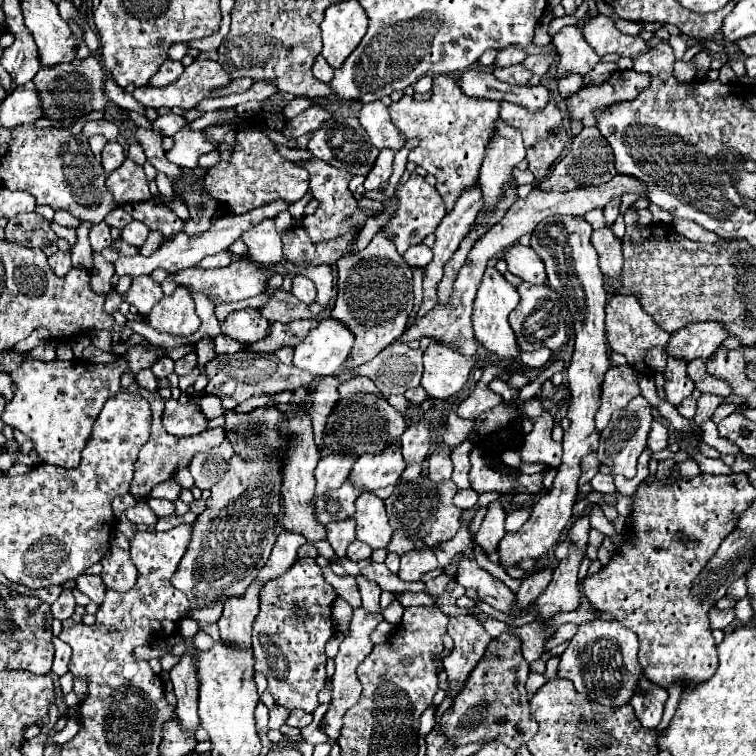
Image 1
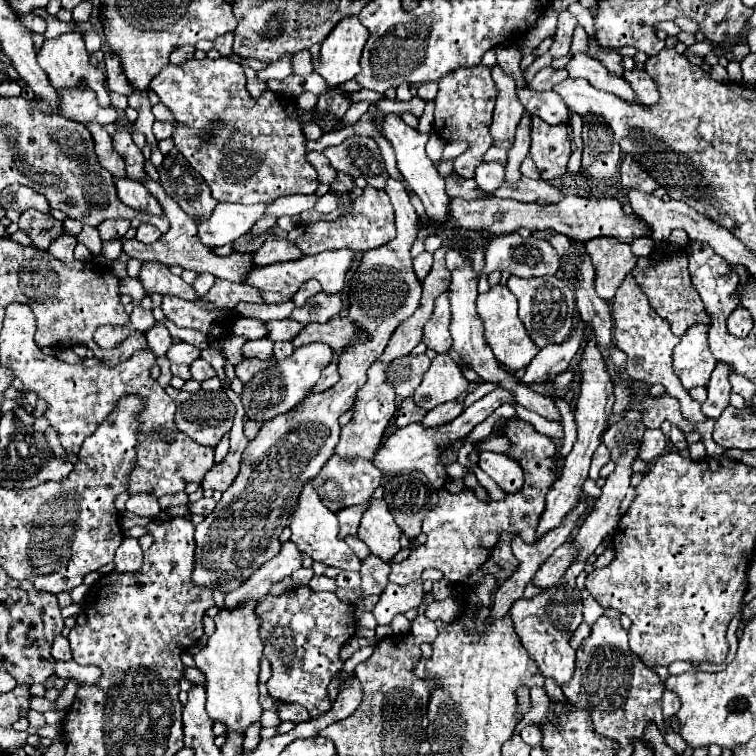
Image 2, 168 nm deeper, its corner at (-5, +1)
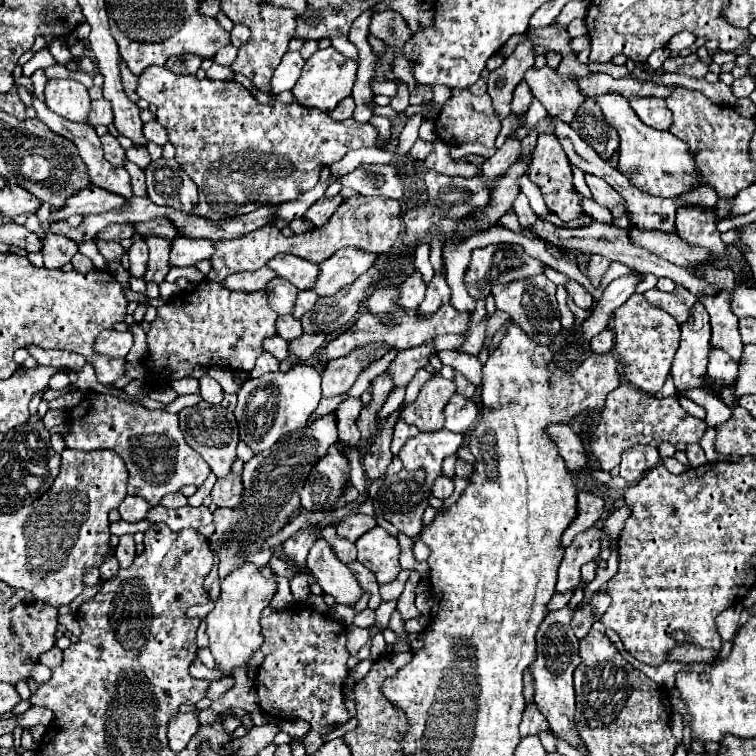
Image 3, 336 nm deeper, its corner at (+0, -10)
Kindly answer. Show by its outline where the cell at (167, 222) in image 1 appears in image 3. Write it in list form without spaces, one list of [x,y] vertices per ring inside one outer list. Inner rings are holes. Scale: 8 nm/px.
[[[88,186],[86,190],[78,192],[76,196],[68,198],[64,208],[60,212],[54,212],[50,216],[52,222],[56,220],[66,220],[72,214],[80,214],[80,216],[88,216],[88,214],[104,214],[104,212],[112,212],[112,210],[120,210],[128,200],[124,200],[124,196],[116,196],[112,192],[104,192],[104,188],[96,188],[96,186]]]

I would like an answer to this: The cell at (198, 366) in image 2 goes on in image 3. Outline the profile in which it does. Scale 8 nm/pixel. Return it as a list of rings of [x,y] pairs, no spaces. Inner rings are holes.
[[[204,374],[198,380],[198,384],[200,384],[200,396],[206,402],[210,402],[210,404],[220,404],[222,402],[222,388],[220,388],[220,384],[214,378],[210,378],[208,374]]]

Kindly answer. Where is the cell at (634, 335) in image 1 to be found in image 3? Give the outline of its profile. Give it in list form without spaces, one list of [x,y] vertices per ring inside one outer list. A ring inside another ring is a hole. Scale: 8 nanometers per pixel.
[[[632,294],[628,302],[624,302],[620,308],[614,310],[612,332],[614,332],[614,350],[620,356],[624,378],[636,388],[656,394],[670,374],[672,358],[680,342],[678,322],[664,310],[658,310],[656,306],[648,304],[642,294]]]

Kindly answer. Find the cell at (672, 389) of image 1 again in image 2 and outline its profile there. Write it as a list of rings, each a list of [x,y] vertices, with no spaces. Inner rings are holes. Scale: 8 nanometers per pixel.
[[[703,323],[693,325],[691,329],[685,331],[679,345],[673,349],[673,367],[687,391],[697,385],[705,387],[711,377],[711,371],[717,365],[709,351],[707,331],[709,325]]]

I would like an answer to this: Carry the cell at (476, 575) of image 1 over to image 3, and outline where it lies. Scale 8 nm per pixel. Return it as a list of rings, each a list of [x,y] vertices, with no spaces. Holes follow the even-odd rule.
[[[566,604],[560,610],[548,612],[544,622],[540,624],[540,630],[536,634],[536,660],[530,664],[530,674],[534,680],[534,702],[538,710],[544,714],[544,718],[550,722],[552,732],[556,732],[560,738],[564,738],[570,746],[578,744],[578,732],[574,726],[574,686],[572,686],[572,674],[576,666],[580,664],[578,654],[578,640],[572,632],[572,612],[574,608]]]

